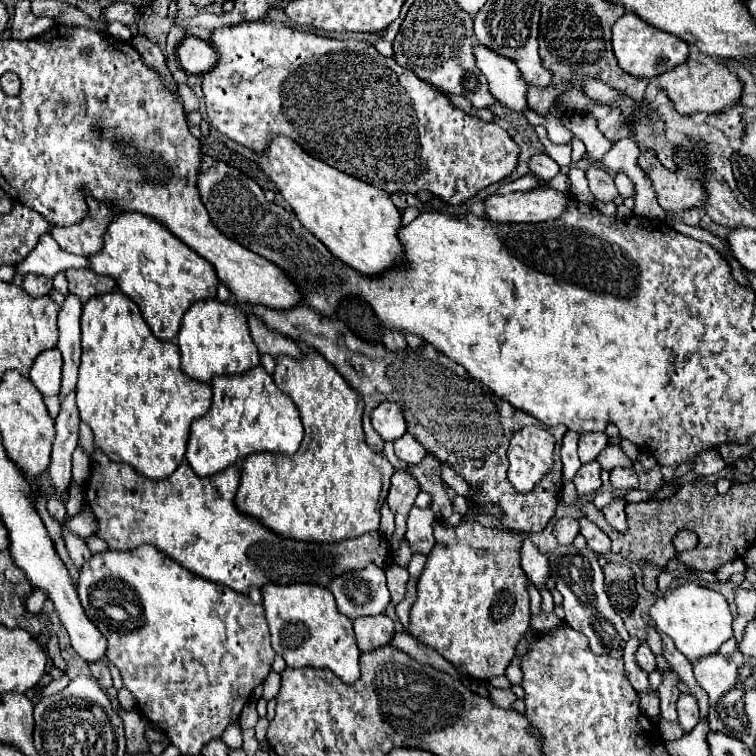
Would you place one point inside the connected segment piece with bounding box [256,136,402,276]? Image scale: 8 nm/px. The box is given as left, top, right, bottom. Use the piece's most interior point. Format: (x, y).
(358, 223)

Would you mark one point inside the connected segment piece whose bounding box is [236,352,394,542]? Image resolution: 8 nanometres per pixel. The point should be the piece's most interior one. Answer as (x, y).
(332, 488)

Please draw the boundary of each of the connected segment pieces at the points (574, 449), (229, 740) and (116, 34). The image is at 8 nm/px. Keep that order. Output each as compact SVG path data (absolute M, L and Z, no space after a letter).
M566 432L564 436L564 444L562 444L562 464L564 464L564 470L562 470L562 478L564 482L572 482L578 468L582 466L582 462L578 460L578 436L576 432Z
M230 724L230 728L224 730L222 740L226 742L228 748L240 748L242 746L242 730L238 724Z
M113 22L107 25L107 32L116 40L129 42L132 39L132 34L128 27L120 22Z

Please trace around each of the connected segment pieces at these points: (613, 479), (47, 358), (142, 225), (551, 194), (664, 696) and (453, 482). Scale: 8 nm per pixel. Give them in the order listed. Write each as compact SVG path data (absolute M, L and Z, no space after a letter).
M614 468L610 472L610 484L620 490L632 490L638 486L638 474L634 468Z
M58 348L44 350L30 368L30 380L44 396L56 396L62 382L60 370L62 370L62 356Z
M138 212L118 214L110 222L108 230L104 232L102 250L96 252L94 256L88 256L88 268L96 274L112 276L118 282L118 288L140 306L142 318L146 320L146 324L150 326L152 334L158 340L174 340L180 330L184 312L198 300L214 298L216 286L218 286L218 276L216 276L214 268L204 258L196 256L196 252L192 252L184 242L176 240L176 236L172 236L154 218L146 218L144 214L138 214Z
M550 186L512 192L508 196L494 194L486 200L486 216L494 222L546 222L566 212L568 198L568 194Z
M674 672L670 674L662 674L664 682L662 686L658 688L658 696L660 696L660 718L666 720L666 722L674 722L678 724L678 712L676 712L676 702L678 702L678 696L680 696L680 690L678 690L678 678Z
M440 462L440 464L442 464L442 480L444 480L456 494L460 494L460 496L470 496L470 488L468 488L468 484L462 480L462 476L458 476L450 464L446 464L446 462Z

